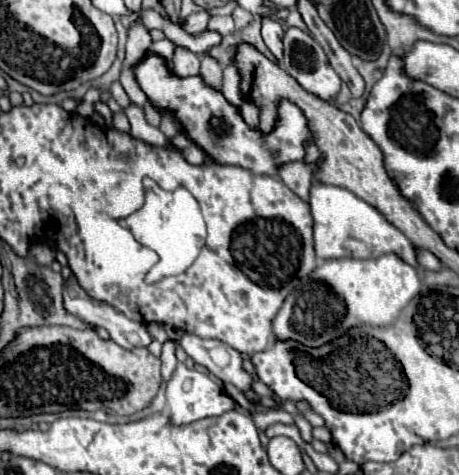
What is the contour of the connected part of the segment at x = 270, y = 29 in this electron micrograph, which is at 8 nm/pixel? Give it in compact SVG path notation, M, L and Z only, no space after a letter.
M264 16L262 18L262 38L264 38L264 44L268 46L268 50L274 54L276 62L282 62L284 28L272 16Z

